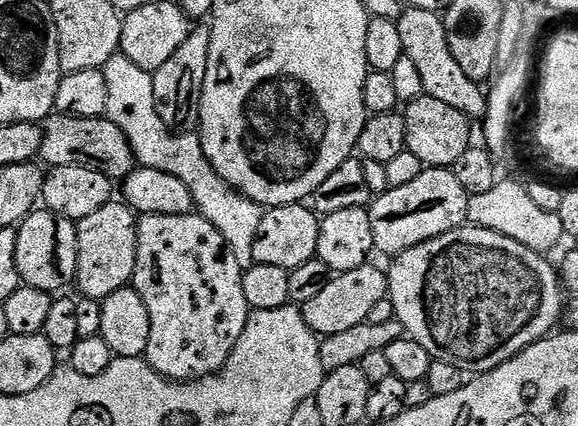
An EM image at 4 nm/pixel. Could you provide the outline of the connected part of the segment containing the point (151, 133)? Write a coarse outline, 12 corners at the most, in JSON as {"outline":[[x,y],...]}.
{"outline":[[105,67],[111,119],[137,166],[188,185],[197,214],[253,265],[263,207],[212,169],[194,133],[170,130],[153,74]]}

